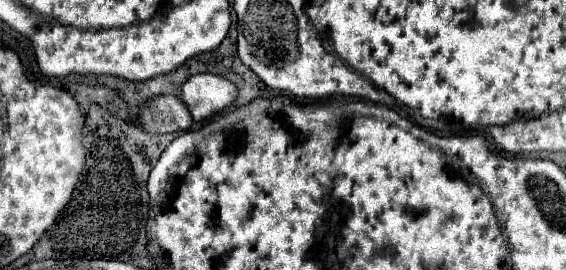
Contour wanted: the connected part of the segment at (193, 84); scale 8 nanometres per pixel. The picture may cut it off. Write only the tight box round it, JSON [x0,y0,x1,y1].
[181,74,237,122]

